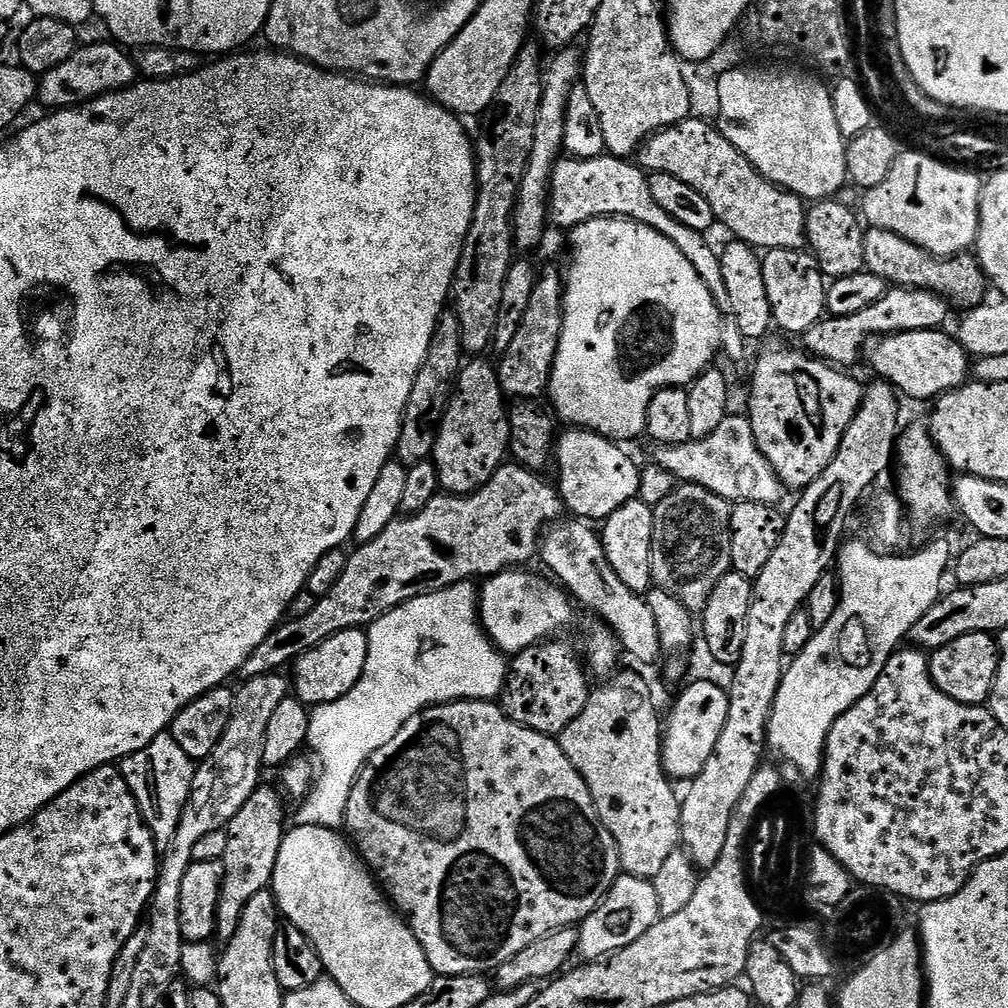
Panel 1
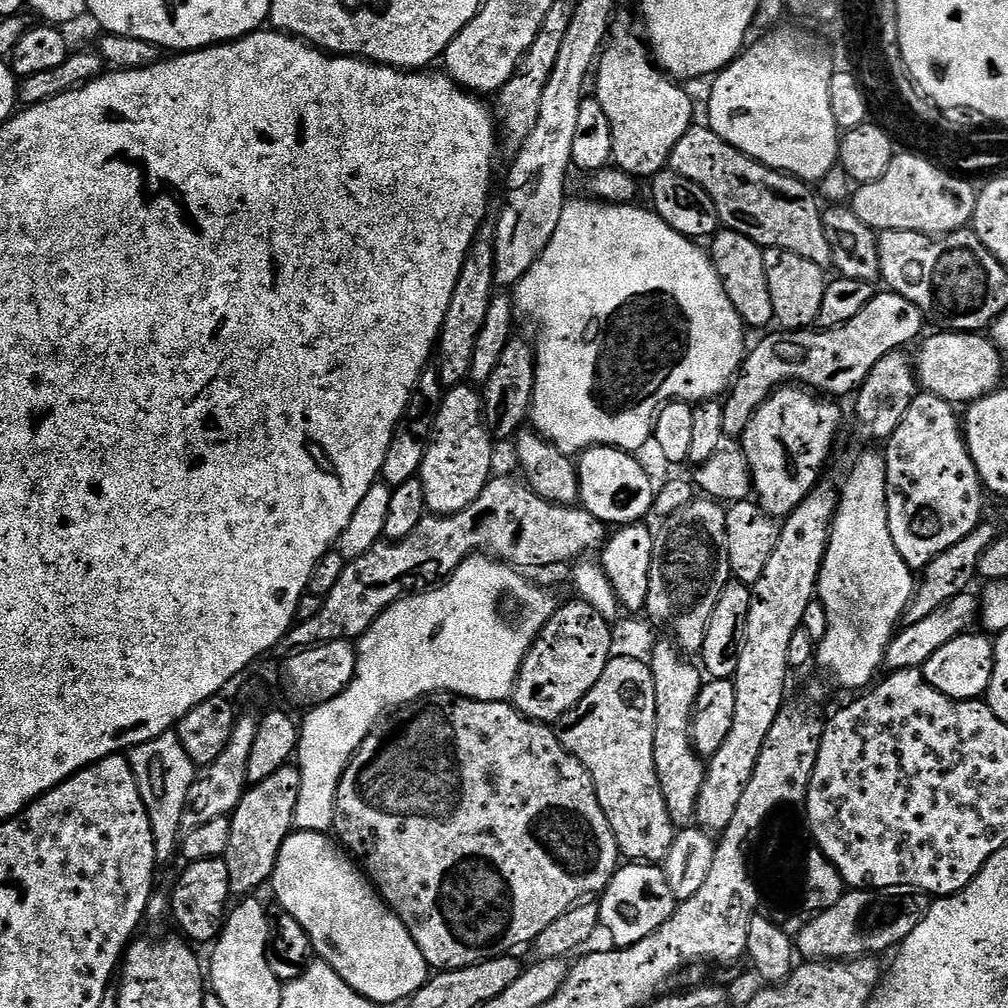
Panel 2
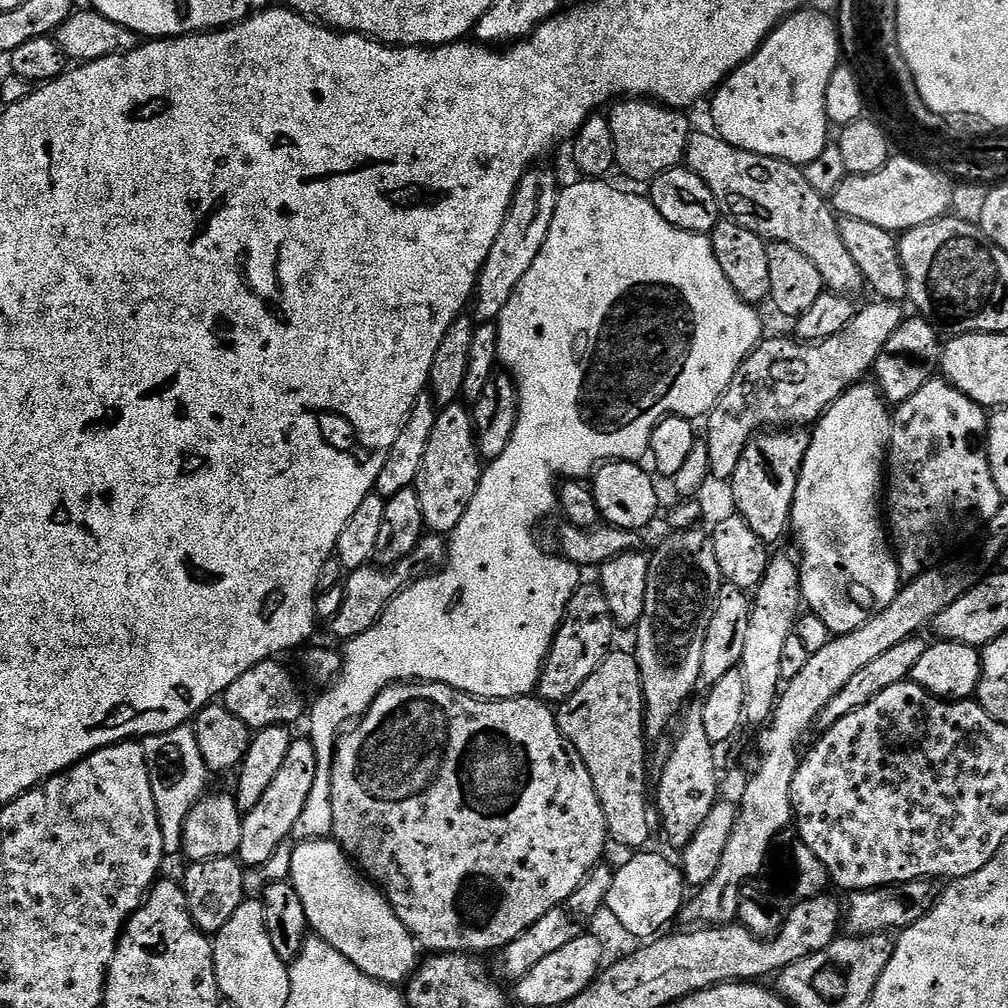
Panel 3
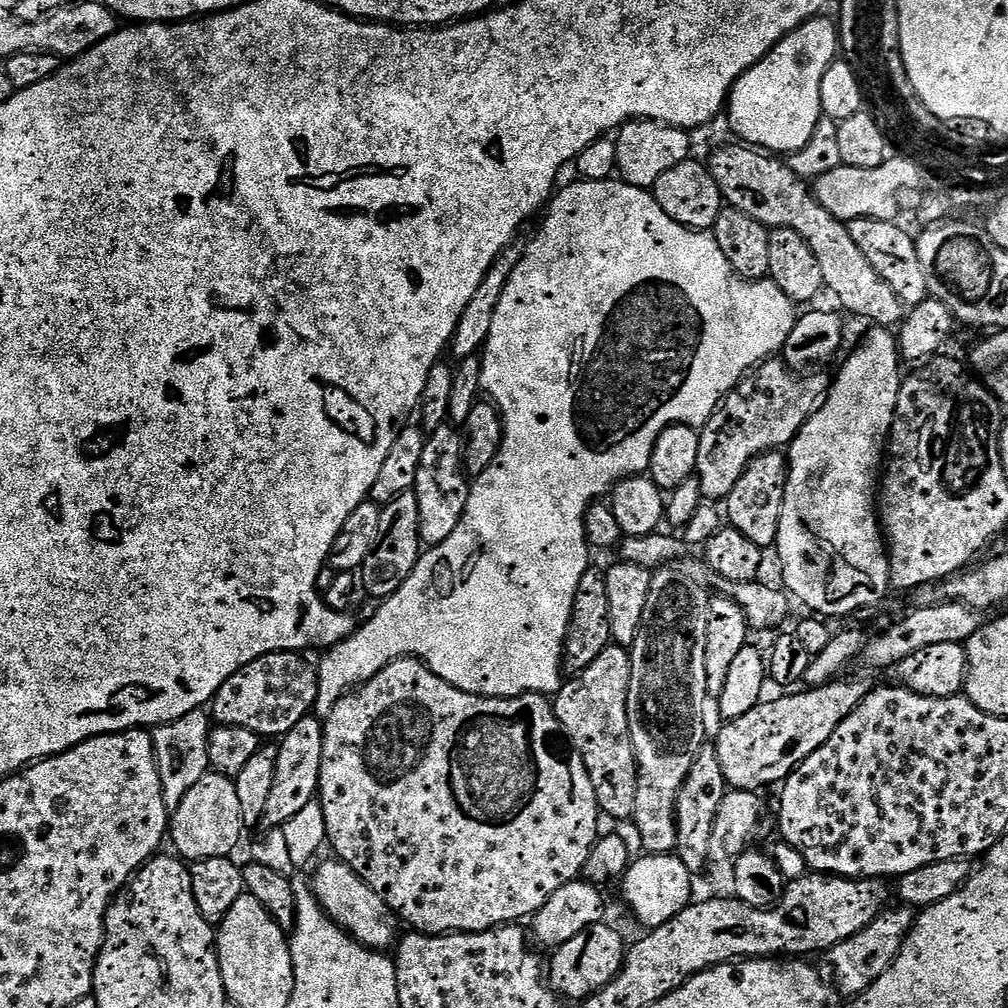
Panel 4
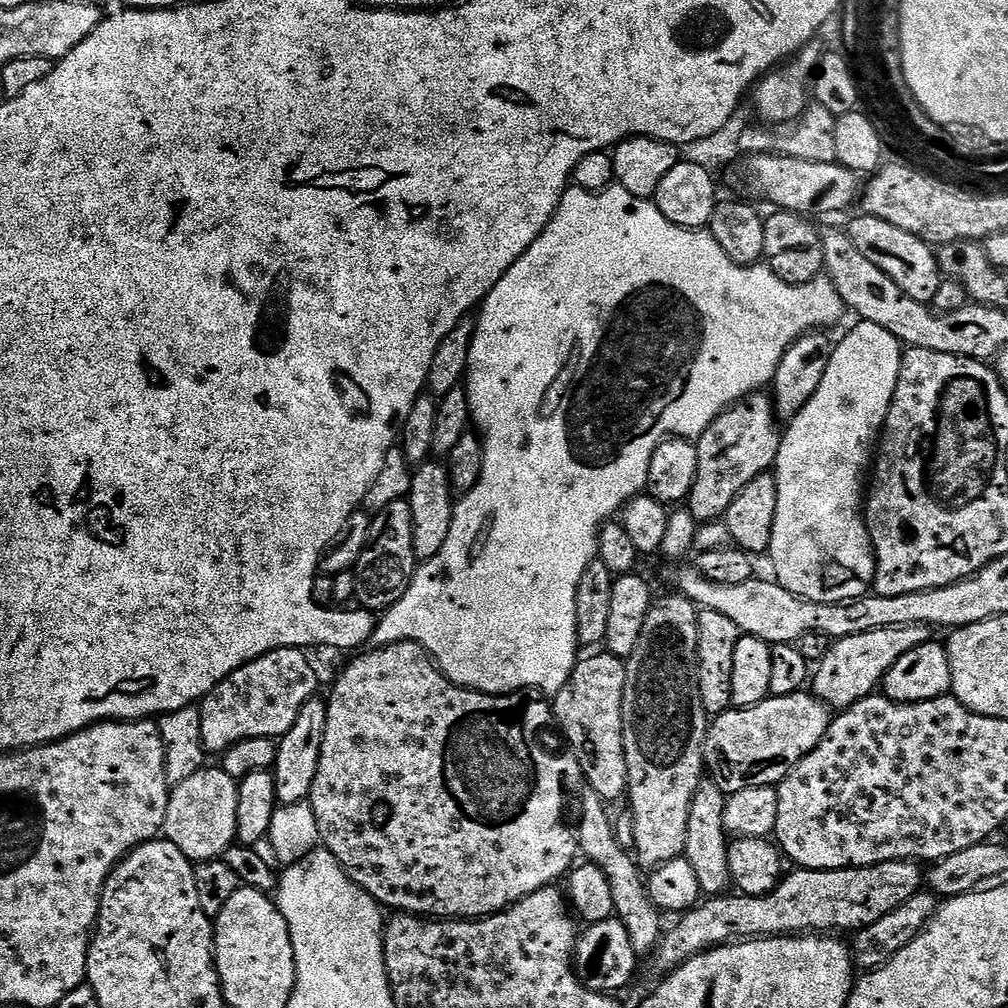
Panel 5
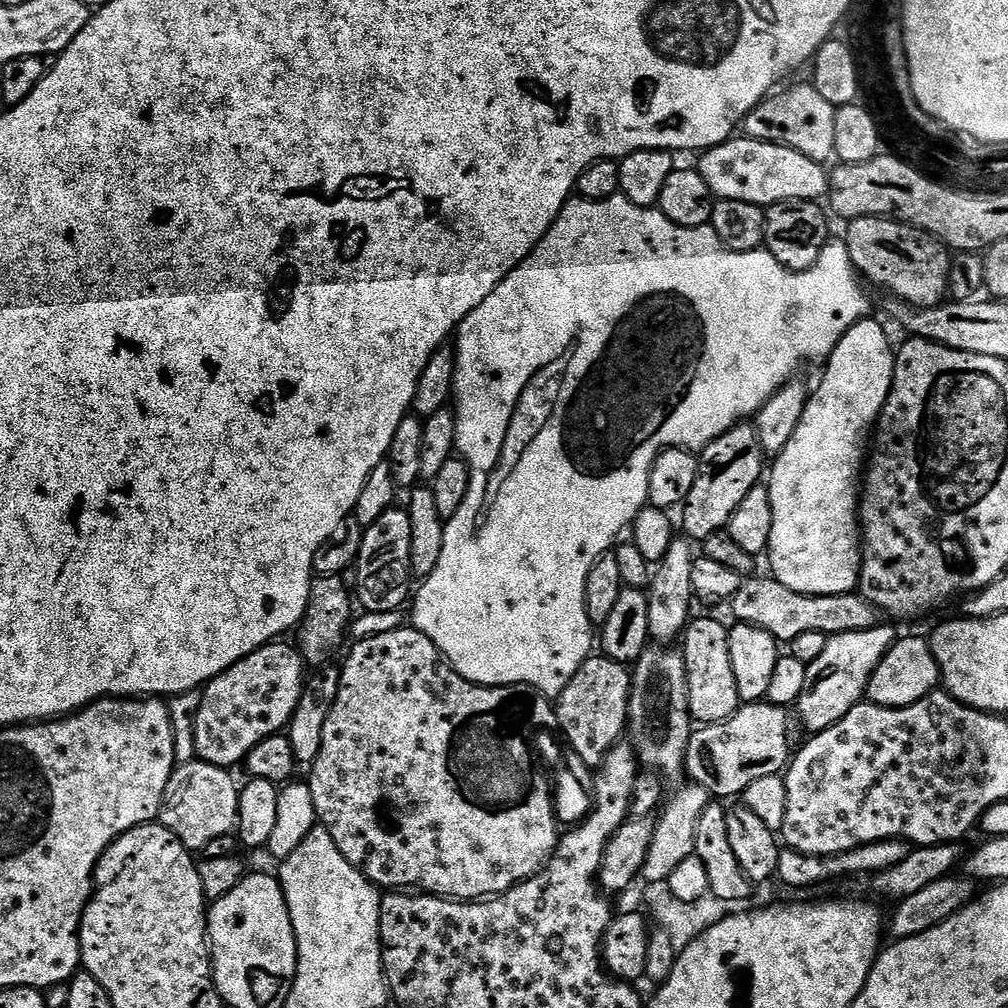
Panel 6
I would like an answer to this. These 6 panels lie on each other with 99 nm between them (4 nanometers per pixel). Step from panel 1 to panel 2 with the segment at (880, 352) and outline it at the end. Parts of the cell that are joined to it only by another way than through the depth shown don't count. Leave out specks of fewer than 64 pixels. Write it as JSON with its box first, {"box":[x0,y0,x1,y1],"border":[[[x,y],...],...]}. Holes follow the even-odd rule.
{"box":[914,330,1002,406],"border":[[[947,330],[937,333],[937,336],[930,337],[928,341],[925,339],[919,345],[920,357],[917,355],[914,360],[918,384],[923,391],[934,394],[954,406],[967,406],[1001,387],[1002,353],[987,335]]]}

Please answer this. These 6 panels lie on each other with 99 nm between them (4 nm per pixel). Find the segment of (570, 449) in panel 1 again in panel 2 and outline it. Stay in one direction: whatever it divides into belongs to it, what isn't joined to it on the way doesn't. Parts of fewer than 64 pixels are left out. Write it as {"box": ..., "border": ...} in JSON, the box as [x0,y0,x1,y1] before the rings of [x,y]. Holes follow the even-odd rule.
{"box":[578,444,656,526],"border":[[[598,444],[595,448],[586,448],[578,456],[580,474],[579,503],[594,518],[609,526],[639,524],[644,515],[652,512],[652,500],[656,497],[656,488],[648,477],[648,472],[636,461],[637,457],[621,448],[607,448]]]}

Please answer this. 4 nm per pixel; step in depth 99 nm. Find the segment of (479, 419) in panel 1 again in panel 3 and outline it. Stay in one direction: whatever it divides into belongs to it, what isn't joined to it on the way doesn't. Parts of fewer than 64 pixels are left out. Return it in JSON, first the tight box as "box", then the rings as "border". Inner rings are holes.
{"box":[414,402,482,534],"border":[[[455,402],[441,407],[436,414],[430,442],[422,458],[422,470],[414,485],[418,502],[422,505],[425,529],[432,534],[450,534],[462,522],[462,514],[470,506],[478,490],[482,461],[476,448],[476,431],[472,425],[471,411],[463,403]]]}

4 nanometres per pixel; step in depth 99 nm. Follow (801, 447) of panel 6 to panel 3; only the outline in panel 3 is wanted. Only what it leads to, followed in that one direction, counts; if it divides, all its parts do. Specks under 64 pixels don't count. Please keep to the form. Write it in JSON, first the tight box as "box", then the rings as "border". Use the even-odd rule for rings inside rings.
{"box":[791,382,902,636],"border":[[[861,382],[850,390],[843,392],[833,404],[824,411],[824,415],[816,421],[810,432],[808,449],[802,462],[802,470],[798,478],[798,486],[794,490],[794,502],[792,503],[791,535],[796,535],[796,544],[800,547],[800,594],[807,611],[811,615],[822,618],[831,632],[837,636],[858,630],[872,616],[878,615],[900,593],[902,577],[900,566],[896,563],[896,553],[890,543],[889,533],[886,531],[885,521],[882,519],[882,489],[886,484],[886,453],[888,443],[892,441],[892,417],[889,405],[880,394],[880,389],[875,383]]]}

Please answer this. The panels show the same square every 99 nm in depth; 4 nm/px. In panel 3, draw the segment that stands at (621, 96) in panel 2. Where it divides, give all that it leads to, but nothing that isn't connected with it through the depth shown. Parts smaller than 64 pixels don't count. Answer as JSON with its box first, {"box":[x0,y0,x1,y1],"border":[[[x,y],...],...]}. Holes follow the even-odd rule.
{"box":[607,98,694,185],"border":[[[624,98],[613,103],[607,117],[614,134],[616,168],[647,185],[666,170],[681,167],[688,154],[688,139],[694,134],[694,127],[684,116],[683,111],[665,108],[647,98]]]}

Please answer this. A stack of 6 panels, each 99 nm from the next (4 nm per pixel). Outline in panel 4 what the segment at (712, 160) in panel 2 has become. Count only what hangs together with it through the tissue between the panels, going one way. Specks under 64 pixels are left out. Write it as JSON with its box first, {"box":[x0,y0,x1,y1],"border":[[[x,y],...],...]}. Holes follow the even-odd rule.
{"box":[710,146,905,329],"border":[[[751,146],[739,147],[720,148],[710,159],[712,177],[714,182],[718,182],[725,205],[742,210],[742,214],[750,214],[750,218],[762,222],[770,230],[789,228],[800,234],[806,240],[806,246],[814,250],[814,258],[818,258],[818,266],[822,270],[824,287],[836,295],[837,302],[846,311],[869,320],[869,325],[895,329],[905,319],[904,303],[894,290],[890,290],[878,270],[866,262],[862,250],[858,250],[854,238],[850,238],[847,223],[827,212],[816,201],[809,185],[796,176],[783,159]]]}

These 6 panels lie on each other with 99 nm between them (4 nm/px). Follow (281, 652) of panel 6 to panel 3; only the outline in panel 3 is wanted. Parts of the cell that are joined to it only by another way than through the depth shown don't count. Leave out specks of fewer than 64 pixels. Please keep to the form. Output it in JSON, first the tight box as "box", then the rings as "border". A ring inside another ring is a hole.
{"box":[222,658,305,730],"border":[[[276,658],[258,662],[258,666],[246,670],[242,678],[234,678],[234,682],[230,682],[230,686],[224,691],[222,697],[224,708],[230,710],[234,718],[242,718],[242,722],[246,722],[250,729],[259,730],[279,724],[292,726],[300,715],[301,717],[305,715],[304,696],[300,693],[295,678],[288,673],[287,666],[279,664],[280,662]]]}

